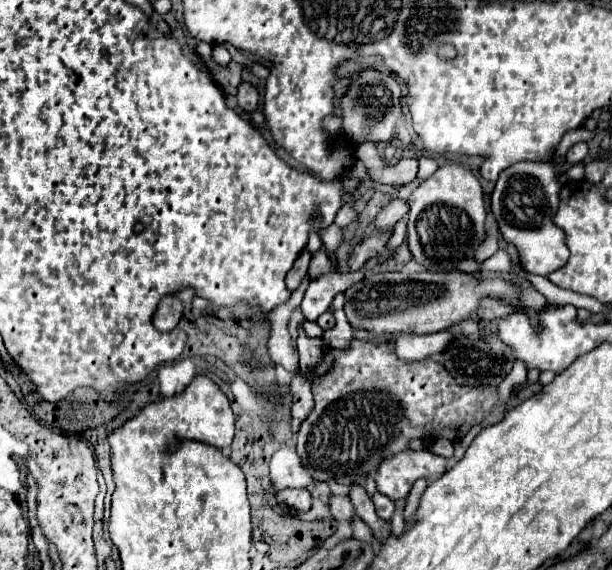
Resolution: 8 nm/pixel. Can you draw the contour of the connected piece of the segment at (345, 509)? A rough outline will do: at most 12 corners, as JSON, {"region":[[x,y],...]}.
{"region":[[331,496],[329,506],[337,520],[351,522],[355,510],[345,498]]}

